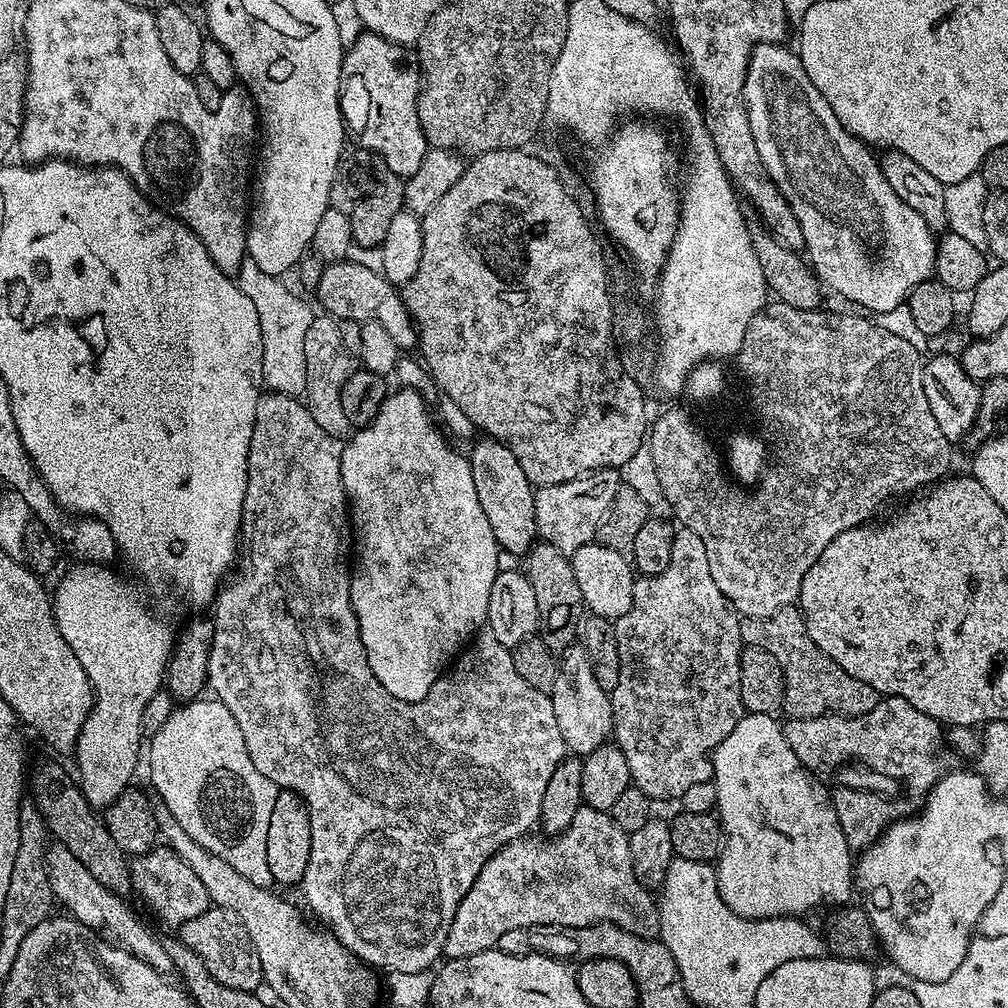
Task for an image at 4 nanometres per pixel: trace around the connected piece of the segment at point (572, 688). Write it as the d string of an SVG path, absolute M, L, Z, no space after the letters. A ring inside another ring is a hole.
M579 646L567 648L559 657L551 693L554 718L562 730L564 747L581 758L609 743L612 731L612 698L609 689L598 686L586 650Z

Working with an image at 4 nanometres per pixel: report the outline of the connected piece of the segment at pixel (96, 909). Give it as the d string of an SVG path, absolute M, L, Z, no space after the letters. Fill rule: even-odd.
M55 842L49 843L45 854L45 866L55 903L59 907L61 904L65 908L61 909L71 919L82 922L82 926L91 930L93 936L98 936L134 954L134 958L146 962L154 970L165 974L173 971L170 954L166 954L161 937L159 935L156 937L136 917L135 912L126 904L128 902L123 897L115 896L110 890L106 890L106 886L102 886L102 882L98 882L98 878L94 878L94 874L90 874L90 870L86 870L86 866L82 866L82 862L78 862L78 858L74 858L74 854L66 850L66 846Z

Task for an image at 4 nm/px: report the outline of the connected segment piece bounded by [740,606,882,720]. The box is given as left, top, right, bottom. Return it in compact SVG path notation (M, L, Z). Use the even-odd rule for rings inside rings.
M799 607L783 608L769 616L745 616L740 621L741 641L749 648L761 648L778 658L784 675L783 711L791 719L815 716L861 716L870 714L881 700L874 686L858 682L854 674L846 674L838 662L831 660L808 636Z

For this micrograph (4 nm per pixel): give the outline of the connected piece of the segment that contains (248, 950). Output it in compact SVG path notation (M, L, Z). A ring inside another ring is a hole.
M209 906L202 914L198 914L198 918L190 918L190 922L179 928L178 938L190 950L194 950L198 958L202 958L206 970L218 982L222 982L222 986L256 992L264 984L264 971L262 962L258 962L258 950L254 942L250 942L250 934L246 934L246 926L242 926L238 914L225 908Z

